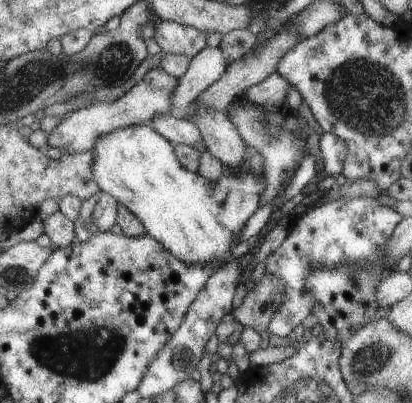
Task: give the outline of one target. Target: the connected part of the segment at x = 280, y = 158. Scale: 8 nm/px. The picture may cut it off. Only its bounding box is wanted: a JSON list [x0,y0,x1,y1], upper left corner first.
[226,100,308,204]

